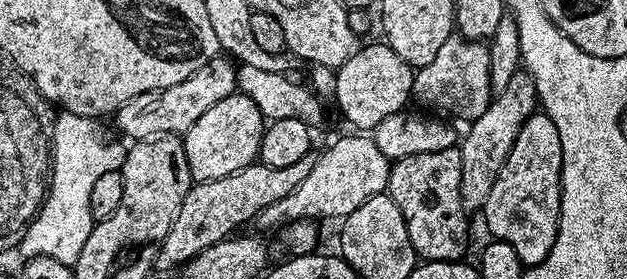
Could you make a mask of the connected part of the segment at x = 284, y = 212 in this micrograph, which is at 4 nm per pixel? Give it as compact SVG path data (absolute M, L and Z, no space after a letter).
M366 134L344 136L315 157L312 171L285 198L264 208L254 224L266 230L300 218L340 220L356 210L364 200L385 193L389 187L391 161L380 152L373 137Z

